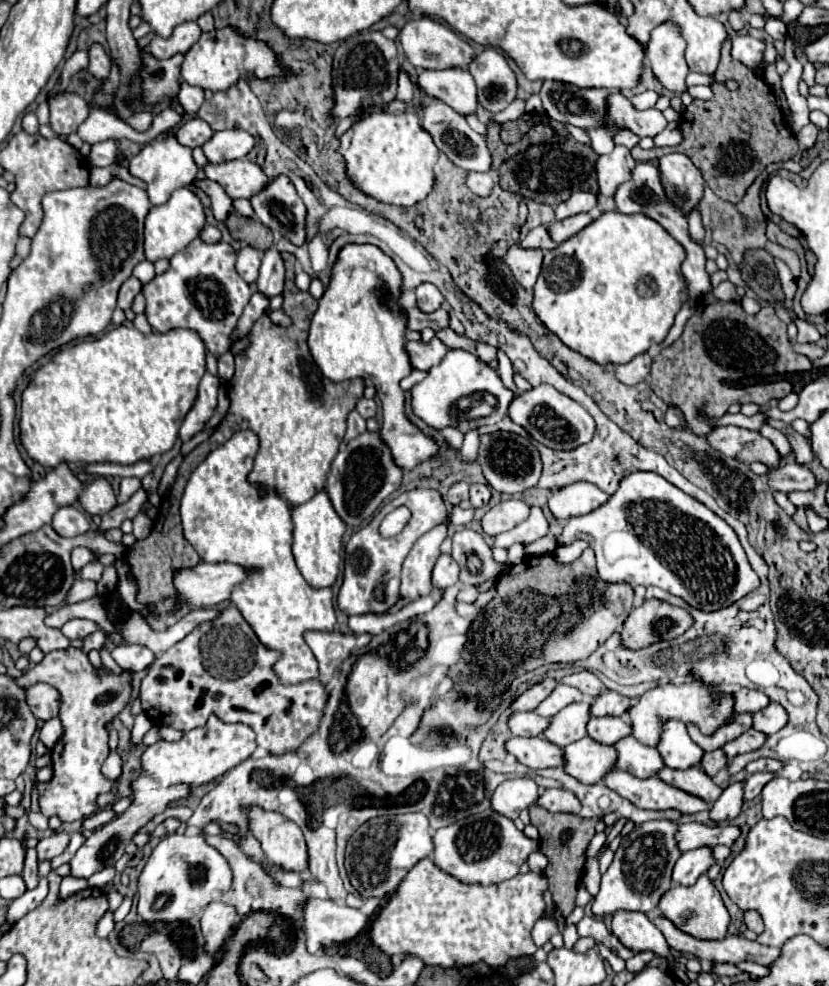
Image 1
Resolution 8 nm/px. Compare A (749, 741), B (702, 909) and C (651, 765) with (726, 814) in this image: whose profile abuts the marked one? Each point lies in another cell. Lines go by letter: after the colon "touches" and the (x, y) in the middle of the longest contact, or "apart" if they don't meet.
A: apart
B: apart
C: apart

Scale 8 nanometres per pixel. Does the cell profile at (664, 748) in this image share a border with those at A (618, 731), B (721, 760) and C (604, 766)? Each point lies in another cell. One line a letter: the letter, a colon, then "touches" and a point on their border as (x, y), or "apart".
A: apart
B: touches (703, 759)
C: apart

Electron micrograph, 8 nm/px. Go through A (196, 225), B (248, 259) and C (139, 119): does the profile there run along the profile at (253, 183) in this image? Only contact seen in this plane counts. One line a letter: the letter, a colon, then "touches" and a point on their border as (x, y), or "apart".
A: apart
B: apart
C: apart

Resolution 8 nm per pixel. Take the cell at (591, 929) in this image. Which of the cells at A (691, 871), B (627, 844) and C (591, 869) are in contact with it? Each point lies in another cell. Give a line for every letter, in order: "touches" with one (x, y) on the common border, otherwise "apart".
A: apart
B: touches (597, 916)
C: apart

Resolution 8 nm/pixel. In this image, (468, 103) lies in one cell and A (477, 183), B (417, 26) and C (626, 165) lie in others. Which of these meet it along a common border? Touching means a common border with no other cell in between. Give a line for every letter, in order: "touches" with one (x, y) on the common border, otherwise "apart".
A: apart
B: touches (444, 69)
C: apart

